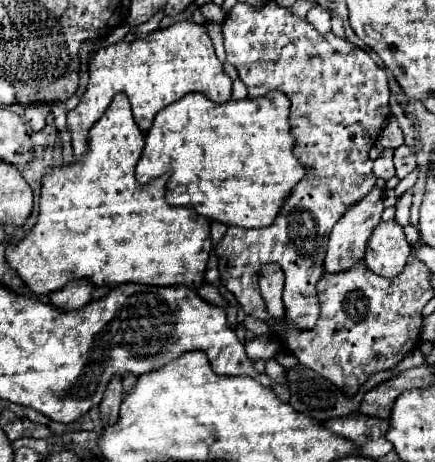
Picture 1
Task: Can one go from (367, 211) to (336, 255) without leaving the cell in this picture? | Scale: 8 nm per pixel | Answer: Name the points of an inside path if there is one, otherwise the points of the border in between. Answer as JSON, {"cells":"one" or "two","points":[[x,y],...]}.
{"cells":"one","points":[[347,229],[334,247]]}

